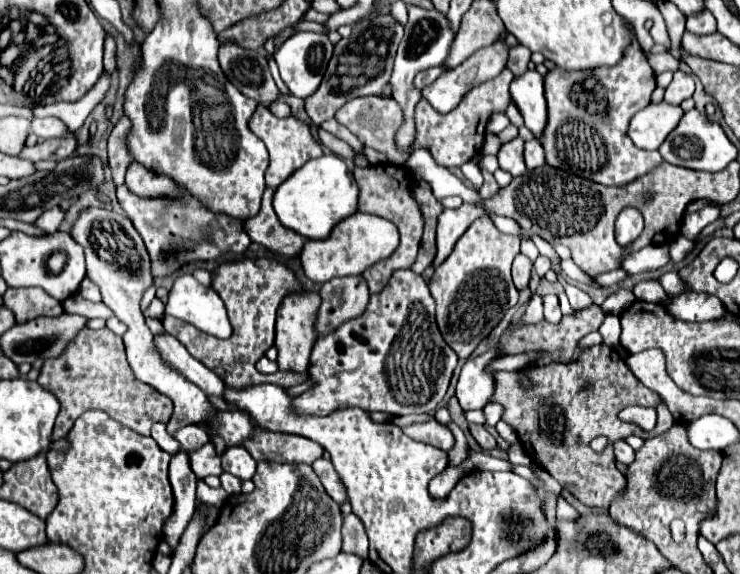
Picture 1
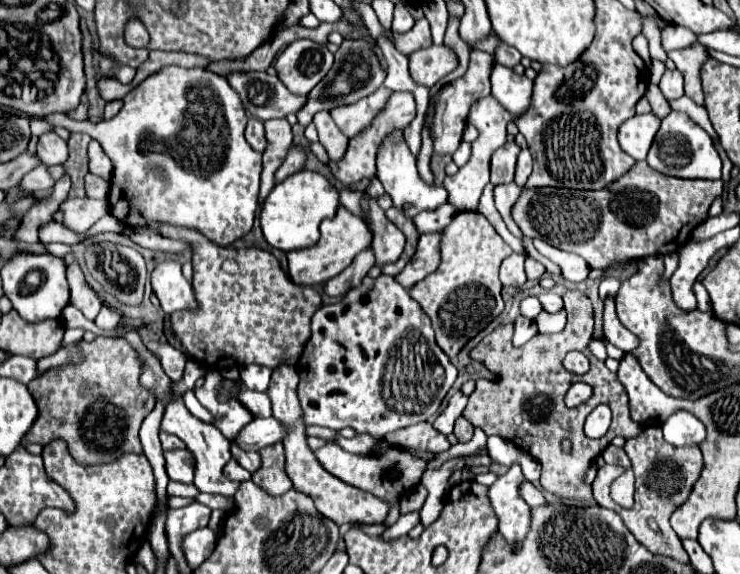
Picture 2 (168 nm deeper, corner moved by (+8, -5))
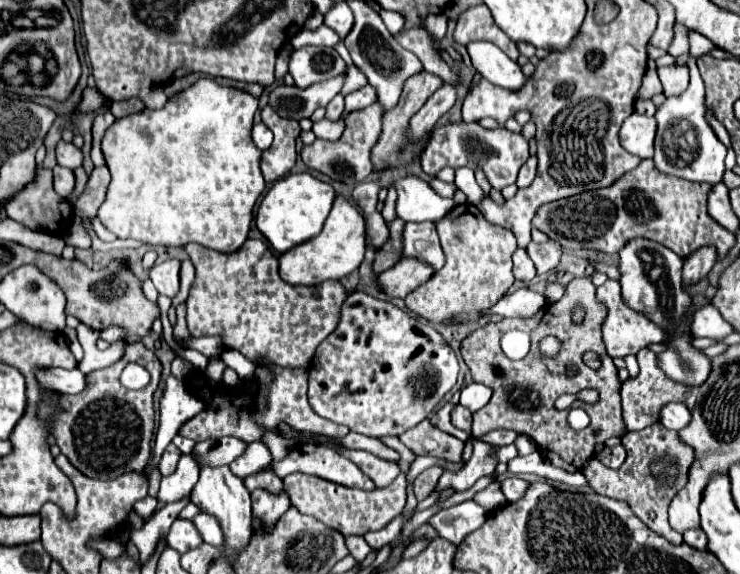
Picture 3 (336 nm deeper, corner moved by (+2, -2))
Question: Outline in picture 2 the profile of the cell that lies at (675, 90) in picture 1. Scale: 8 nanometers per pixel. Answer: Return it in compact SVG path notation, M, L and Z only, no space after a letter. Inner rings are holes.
M667 69L661 77L661 83L659 83L659 89L663 91L663 95L667 99L679 99L683 97L683 75L677 71L677 69Z

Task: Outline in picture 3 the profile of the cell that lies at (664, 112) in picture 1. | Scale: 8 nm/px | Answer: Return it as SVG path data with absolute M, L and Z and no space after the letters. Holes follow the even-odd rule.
M633 112L621 126L621 132L619 132L621 146L639 158L651 158L655 132L657 132L655 118L647 118L643 114Z

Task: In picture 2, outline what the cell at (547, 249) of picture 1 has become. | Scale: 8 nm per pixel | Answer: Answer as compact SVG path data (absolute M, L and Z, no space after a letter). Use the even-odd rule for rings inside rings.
M509 183L509 185L497 185L495 187L495 207L497 211L501 213L503 221L507 223L507 228L516 237L523 237L521 230L517 227L517 224L512 219L511 208L515 205L515 201L519 199L521 195L521 187L517 187L515 183Z

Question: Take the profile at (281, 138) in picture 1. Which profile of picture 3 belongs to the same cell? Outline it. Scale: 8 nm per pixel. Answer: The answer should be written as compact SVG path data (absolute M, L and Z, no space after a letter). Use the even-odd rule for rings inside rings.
M263 122L253 126L253 134L251 136L253 136L253 142L255 142L257 148L261 148L261 150L269 148L269 144L271 144L271 130Z

